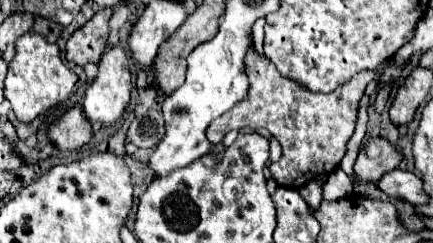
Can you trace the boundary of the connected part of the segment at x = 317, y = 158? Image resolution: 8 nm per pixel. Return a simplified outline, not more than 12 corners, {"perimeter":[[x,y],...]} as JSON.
{"perimeter":[[247,50],[249,92],[209,124],[265,128],[281,142],[279,186],[331,174],[375,72],[331,94],[281,76]]}

